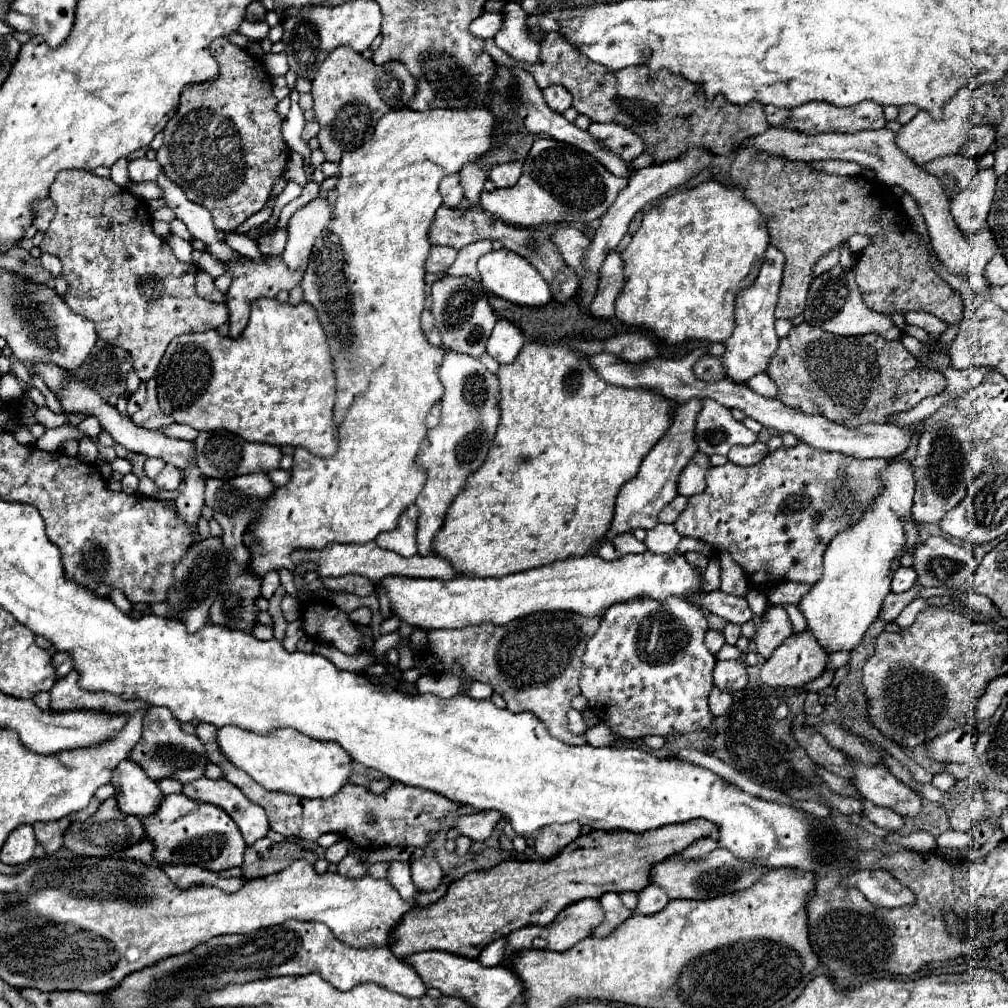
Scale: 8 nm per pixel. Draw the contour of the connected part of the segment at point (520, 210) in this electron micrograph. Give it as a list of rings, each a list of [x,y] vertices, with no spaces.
[[[539,138],[533,142],[529,156],[523,162],[519,182],[511,188],[481,192],[481,206],[485,212],[515,226],[541,226],[545,222],[589,224],[607,212],[625,184],[627,178],[613,176],[599,160],[581,152],[577,146],[553,138]]]

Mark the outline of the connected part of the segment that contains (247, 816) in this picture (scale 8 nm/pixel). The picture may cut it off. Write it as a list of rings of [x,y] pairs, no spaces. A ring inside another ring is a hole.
[[[193,780],[191,784],[183,786],[183,794],[187,794],[191,800],[213,804],[225,810],[239,826],[247,844],[257,842],[269,832],[265,810],[253,804],[237,786],[229,784],[227,780]]]

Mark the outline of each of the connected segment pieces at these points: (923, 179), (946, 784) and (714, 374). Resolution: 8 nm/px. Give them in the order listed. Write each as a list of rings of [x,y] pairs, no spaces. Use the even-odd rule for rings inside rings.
[[[769,126],[763,134],[747,138],[743,142],[745,144],[755,144],[763,152],[777,154],[777,156],[783,156],[783,158],[789,158],[789,160],[805,160],[805,162],[813,162],[813,160],[851,160],[851,162],[863,164],[865,168],[873,168],[873,172],[879,176],[879,180],[883,184],[901,186],[905,192],[909,192],[917,200],[917,204],[921,208],[921,214],[925,218],[925,224],[927,224],[927,232],[929,232],[929,238],[931,238],[933,252],[943,262],[943,266],[951,274],[965,276],[969,286],[971,286],[973,296],[987,296],[991,284],[985,276],[985,266],[989,264],[989,260],[999,250],[993,230],[987,228],[987,224],[985,224],[985,230],[981,230],[981,234],[977,234],[973,238],[965,236],[961,232],[961,228],[957,228],[957,224],[955,224],[955,220],[949,212],[949,200],[945,198],[941,182],[935,176],[927,174],[917,164],[913,164],[913,160],[909,160],[909,156],[905,156],[897,148],[895,138],[897,138],[897,134],[891,132],[889,128],[863,130],[863,132],[855,132],[855,134],[845,134],[845,132],[803,134],[803,132],[789,130],[789,128]]]
[[[941,772],[941,774],[935,774],[935,776],[933,776],[931,784],[933,784],[935,788],[939,788],[939,790],[947,790],[947,788],[953,788],[955,778],[953,778],[949,772]]]
[[[701,356],[695,366],[693,366],[693,372],[699,380],[705,380],[705,382],[715,382],[715,380],[721,380],[725,378],[723,376],[723,368],[721,368],[721,362],[717,356]]]

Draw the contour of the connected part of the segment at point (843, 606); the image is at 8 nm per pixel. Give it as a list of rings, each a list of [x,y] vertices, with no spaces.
[[[891,458],[887,460],[887,466],[879,472],[883,490],[879,496],[869,504],[865,514],[851,524],[845,532],[839,532],[827,546],[823,554],[823,576],[819,582],[815,582],[813,590],[803,596],[799,602],[799,610],[807,618],[807,630],[813,632],[817,642],[827,648],[829,652],[837,650],[853,650],[867,632],[869,624],[879,616],[883,598],[891,592],[891,580],[897,568],[901,566],[903,554],[911,552],[919,540],[917,536],[917,524],[911,518],[911,506],[913,506],[913,494],[915,494],[915,478],[913,478],[913,464],[907,460]]]

